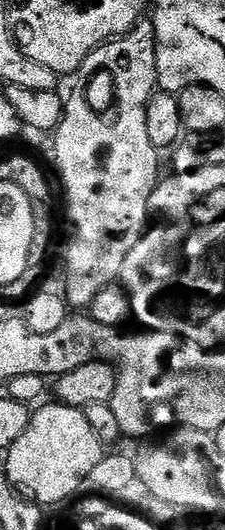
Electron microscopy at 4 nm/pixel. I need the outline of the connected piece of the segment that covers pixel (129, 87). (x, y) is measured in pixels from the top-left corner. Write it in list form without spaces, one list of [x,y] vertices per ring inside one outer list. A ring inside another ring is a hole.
[[[142,19],[137,23],[129,33],[123,33],[121,37],[107,41],[105,45],[99,45],[88,58],[80,64],[80,68],[74,74],[76,82],[72,85],[72,94],[67,94],[64,103],[64,118],[60,121],[59,127],[54,130],[56,137],[56,165],[60,168],[60,181],[64,184],[64,197],[68,200],[68,217],[72,220],[72,229],[76,234],[72,237],[72,242],[68,245],[68,254],[64,257],[64,289],[63,296],[66,298],[69,306],[78,308],[77,310],[87,310],[88,304],[102,291],[102,287],[110,287],[117,284],[122,271],[122,263],[126,263],[126,255],[134,251],[134,247],[140,242],[146,230],[149,228],[150,206],[152,204],[152,193],[161,180],[160,157],[161,154],[150,143],[150,135],[146,131],[146,111],[152,98],[152,94],[157,92],[156,83],[156,32],[152,26],[151,20]]]

